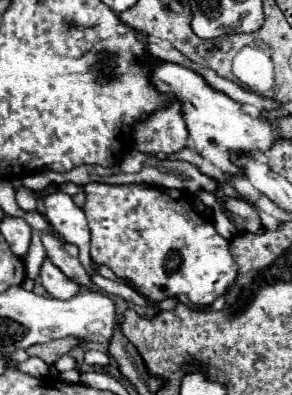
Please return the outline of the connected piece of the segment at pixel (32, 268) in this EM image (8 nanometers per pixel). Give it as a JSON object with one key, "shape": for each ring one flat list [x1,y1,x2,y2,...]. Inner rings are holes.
{"shape":[[33,234,31,238,31,248,29,248,29,254,25,258,25,270,27,270,27,276,29,278,37,278,39,276,39,266,45,258,45,250,43,250,43,244,41,244,41,238,37,234]]}

